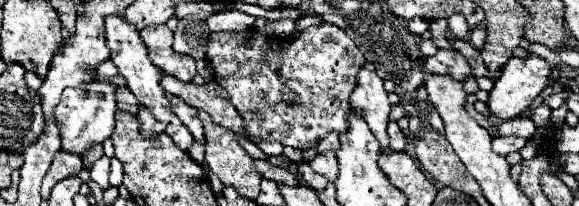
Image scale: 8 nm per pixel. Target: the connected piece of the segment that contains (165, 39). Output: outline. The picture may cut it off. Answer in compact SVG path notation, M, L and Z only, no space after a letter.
M165 24L147 26L139 34L149 50L151 62L155 62L165 74L181 78L183 82L189 82L197 74L193 58L173 52L173 32Z

